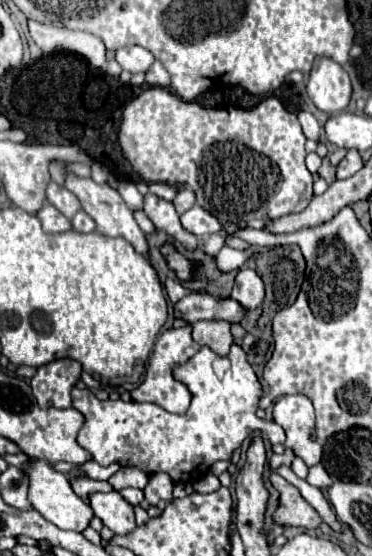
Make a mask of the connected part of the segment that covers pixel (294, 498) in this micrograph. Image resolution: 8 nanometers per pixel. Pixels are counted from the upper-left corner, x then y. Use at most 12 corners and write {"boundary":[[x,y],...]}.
{"boundary":[[270,476],[280,492],[272,514],[280,526],[314,530],[320,514],[282,476]]}

